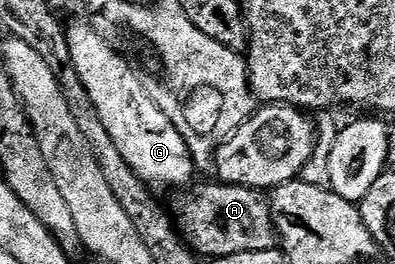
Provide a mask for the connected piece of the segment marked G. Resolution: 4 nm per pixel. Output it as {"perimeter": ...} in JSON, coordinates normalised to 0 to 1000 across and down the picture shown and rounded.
{"perimeter":[[[228,91],[175,95],[167,140],[182,242],[192,250],[192,273],[203,280],[243,424],[253,432],[253,462],[263,462],[263,485],[273,492],[284,538],[294,538],[294,568],[304,568],[314,614],[324,614],[349,670],[382,705],[413,697],[438,716],[478,701],[496,667],[478,561],[408,390],[395,371],[390,383],[367,311],[339,277],[337,250]]]}

